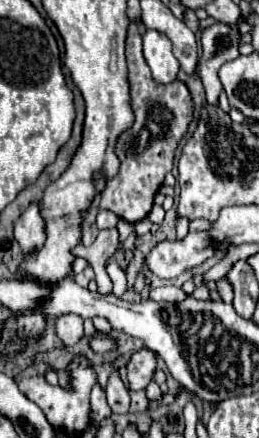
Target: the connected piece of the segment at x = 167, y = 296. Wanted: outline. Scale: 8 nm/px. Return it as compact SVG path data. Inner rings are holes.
M153 287L151 291L149 291L149 299L153 299L153 301L173 301L173 303L177 303L177 301L183 301L187 295L179 289L179 287Z

